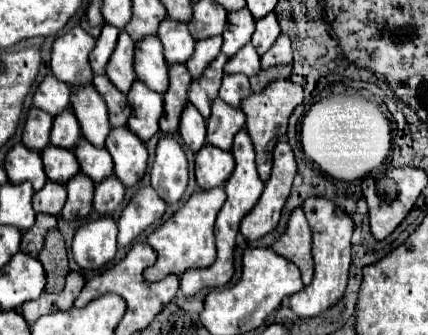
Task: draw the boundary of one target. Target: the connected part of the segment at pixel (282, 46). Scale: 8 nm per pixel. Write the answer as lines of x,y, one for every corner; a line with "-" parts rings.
281,34
277,38
277,42
261,56
261,68
269,68
269,66
281,66
281,64
291,64
293,62
293,54
291,54
291,42
287,38
287,34

